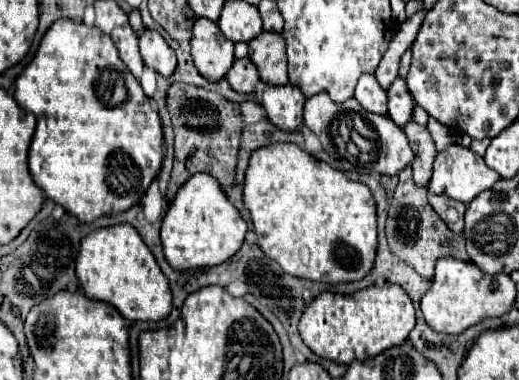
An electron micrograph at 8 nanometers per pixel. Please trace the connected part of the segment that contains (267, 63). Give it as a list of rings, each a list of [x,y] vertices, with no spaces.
[[[261,33],[249,41],[249,59],[255,63],[261,81],[267,85],[287,85],[285,39],[279,33]]]

